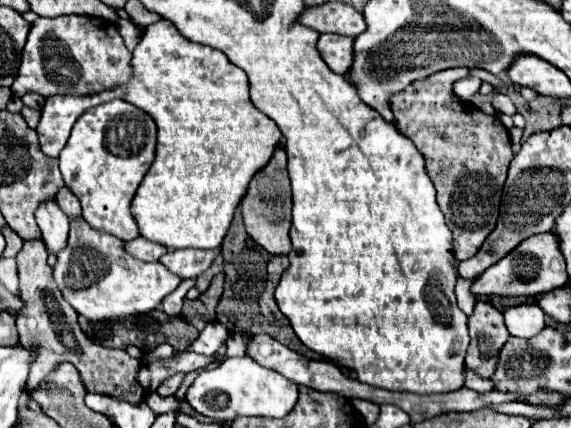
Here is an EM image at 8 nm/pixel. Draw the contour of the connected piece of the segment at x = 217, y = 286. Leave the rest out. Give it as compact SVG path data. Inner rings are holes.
M217 274L205 294L201 294L197 300L185 298L181 318L185 318L185 322L193 324L201 332L205 324L215 322L215 308L219 304L221 294L223 294L223 274Z

